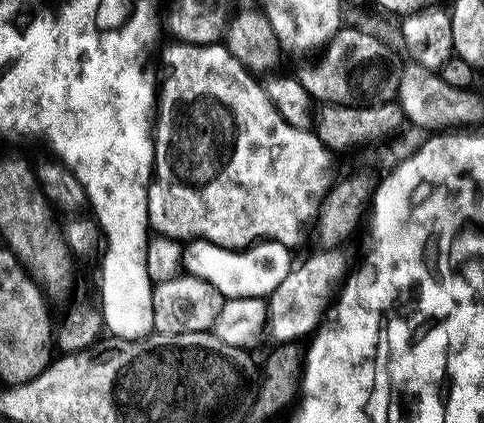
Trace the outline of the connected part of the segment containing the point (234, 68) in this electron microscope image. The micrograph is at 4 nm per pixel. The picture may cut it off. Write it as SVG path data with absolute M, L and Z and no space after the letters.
M177 41L176 46L168 46L164 50L164 74L162 70L162 77L158 82L158 105L154 111L154 133L152 135L152 143L156 149L156 165L152 168L152 182L148 186L148 224L149 227L157 235L160 235L163 230L168 230L164 236L166 238L179 238L181 240L191 240L195 238L204 238L207 241L217 242L222 246L230 249L239 249L241 247L248 247L254 242L259 242L261 239L276 239L283 243L284 246L289 248L296 248L296 245L304 238L304 226L311 227L317 220L317 214L320 211L320 205L324 200L324 195L329 192L330 187L333 185L334 178L332 178L332 157L333 151L324 145L324 142L315 134L311 129L303 130L296 128L294 124L290 124L282 115L278 108L274 106L270 100L270 96L264 91L261 79L257 75L248 71L239 60L228 51L227 45L221 44L219 41L214 42L182 42Z

